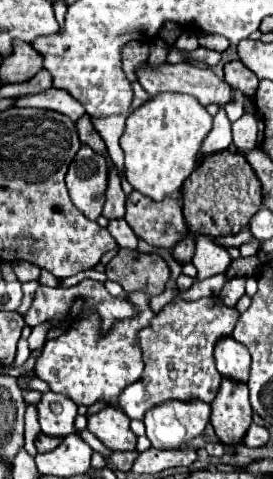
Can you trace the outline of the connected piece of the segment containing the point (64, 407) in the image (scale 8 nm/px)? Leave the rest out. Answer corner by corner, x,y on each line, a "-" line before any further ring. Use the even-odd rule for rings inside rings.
43,392
37,404
37,418
41,432
45,432
47,436
61,436
61,438
73,434
75,416
77,404
73,404
73,400
55,392

